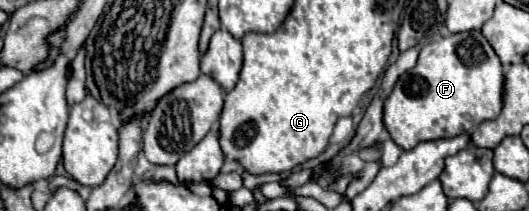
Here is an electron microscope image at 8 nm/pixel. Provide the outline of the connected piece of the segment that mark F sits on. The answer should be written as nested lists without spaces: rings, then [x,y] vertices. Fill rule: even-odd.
[[[481,31],[441,37],[427,43],[419,53],[417,65],[395,83],[393,93],[385,101],[385,129],[405,151],[421,141],[469,133],[501,113],[503,83],[501,61]]]

